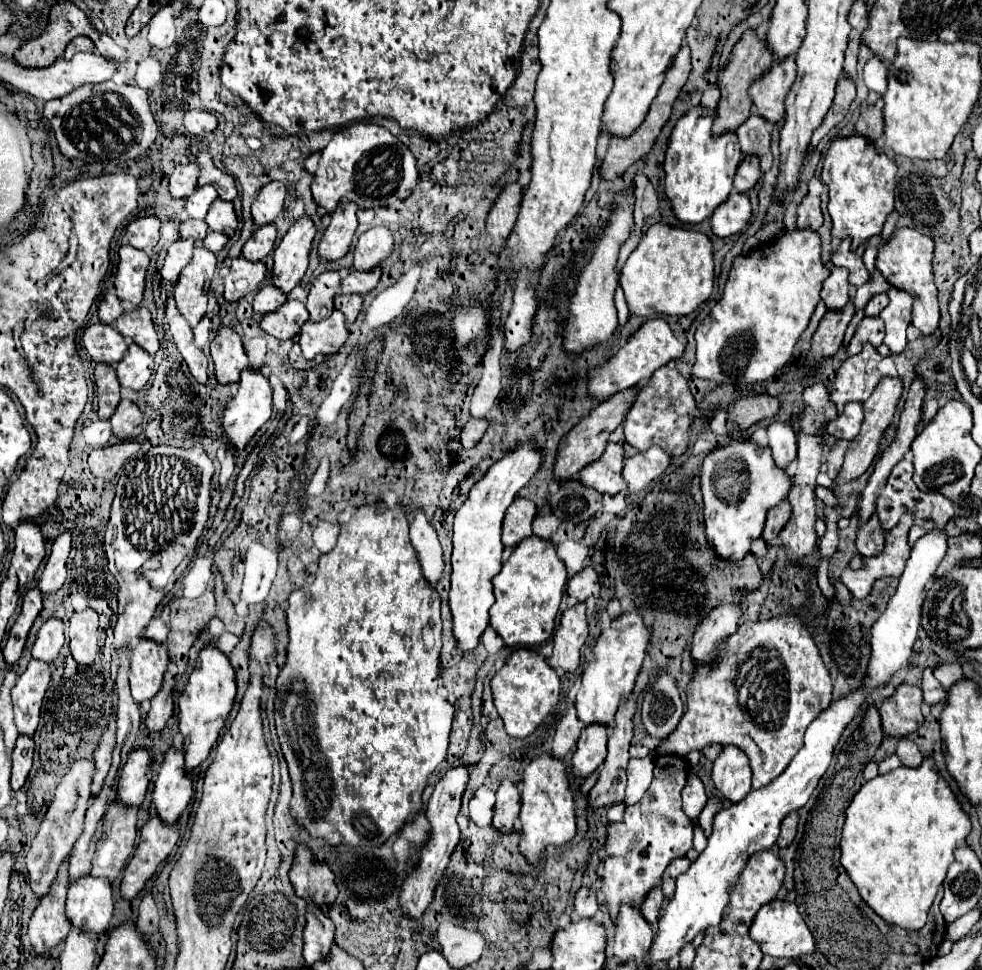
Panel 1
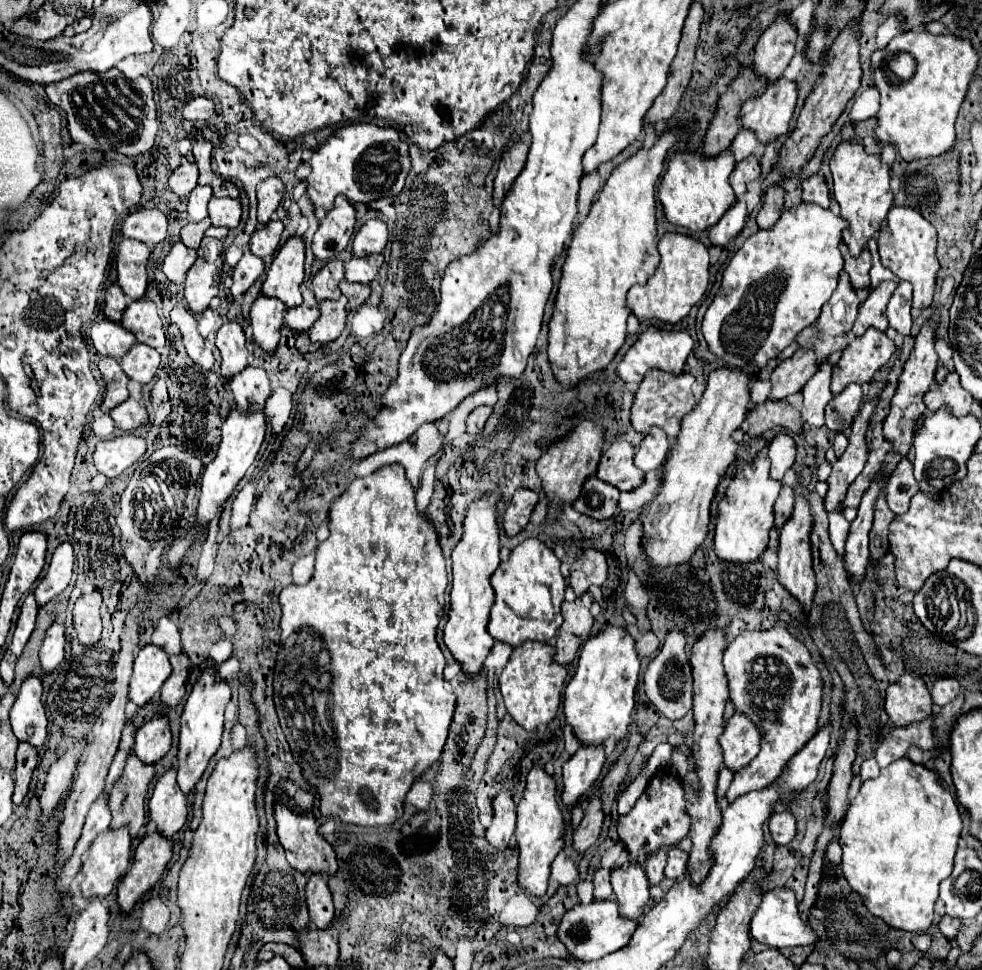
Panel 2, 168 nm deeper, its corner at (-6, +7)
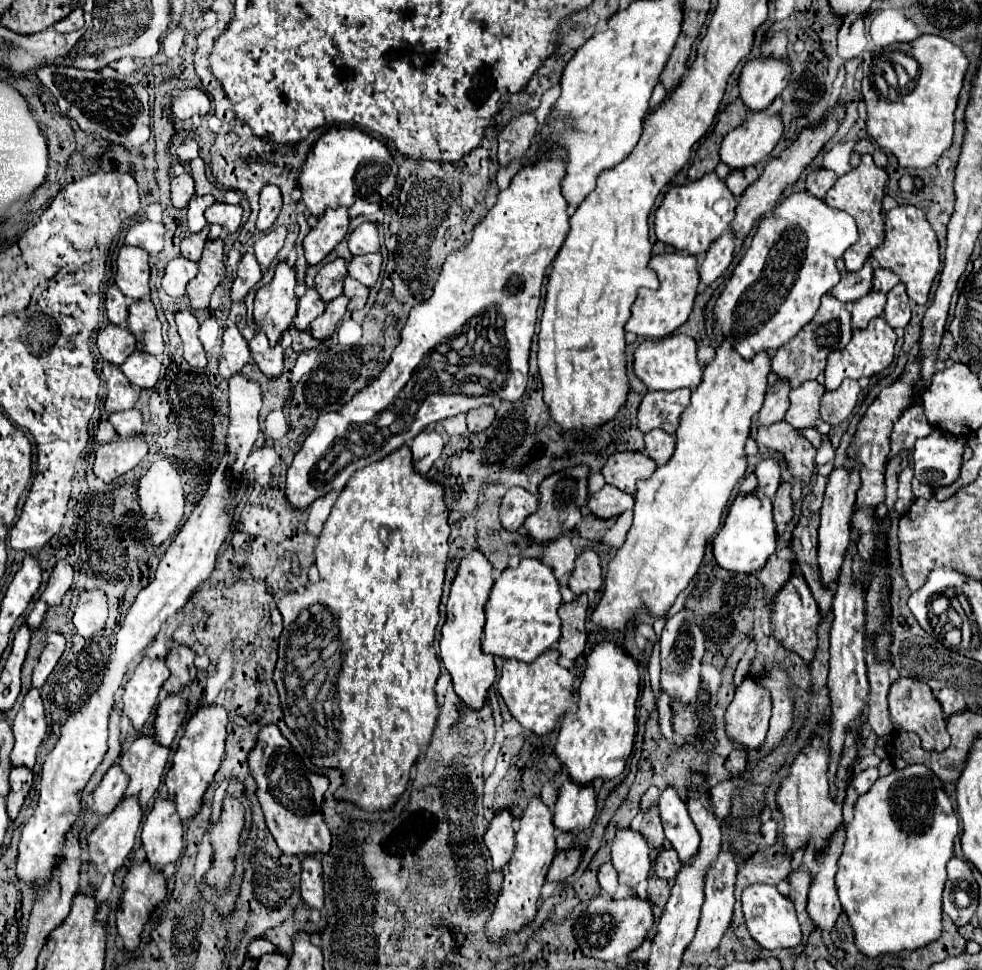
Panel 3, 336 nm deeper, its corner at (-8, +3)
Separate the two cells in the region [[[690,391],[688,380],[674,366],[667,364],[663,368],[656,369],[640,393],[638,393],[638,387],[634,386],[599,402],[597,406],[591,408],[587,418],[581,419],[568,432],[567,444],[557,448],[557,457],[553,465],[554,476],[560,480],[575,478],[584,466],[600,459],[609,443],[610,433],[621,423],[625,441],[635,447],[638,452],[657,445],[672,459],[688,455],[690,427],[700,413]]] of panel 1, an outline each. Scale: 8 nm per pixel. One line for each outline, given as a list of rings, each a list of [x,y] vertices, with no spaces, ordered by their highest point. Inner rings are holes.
[[[667,364],[663,368],[656,369],[652,378],[638,393],[636,402],[623,421],[625,441],[638,452],[657,445],[672,459],[688,455],[690,427],[700,413],[690,391],[688,380],[674,366]]]
[[[638,387],[624,390],[624,392],[615,393],[615,396],[601,401],[597,406],[593,406],[587,418],[581,419],[570,430],[566,436],[567,444],[557,448],[557,457],[555,465],[553,465],[553,473],[560,480],[567,480],[577,477],[580,470],[584,466],[591,464],[593,461],[600,459],[604,453],[610,433],[616,429],[621,423],[623,424],[626,415],[632,409],[632,405],[636,402],[638,396]]]

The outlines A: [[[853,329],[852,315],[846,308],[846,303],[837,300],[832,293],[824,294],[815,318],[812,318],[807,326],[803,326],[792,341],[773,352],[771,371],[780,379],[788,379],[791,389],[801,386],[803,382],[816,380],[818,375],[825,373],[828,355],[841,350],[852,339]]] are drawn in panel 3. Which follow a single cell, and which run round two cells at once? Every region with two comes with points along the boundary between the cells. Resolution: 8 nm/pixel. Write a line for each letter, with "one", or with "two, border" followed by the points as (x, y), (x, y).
A: one

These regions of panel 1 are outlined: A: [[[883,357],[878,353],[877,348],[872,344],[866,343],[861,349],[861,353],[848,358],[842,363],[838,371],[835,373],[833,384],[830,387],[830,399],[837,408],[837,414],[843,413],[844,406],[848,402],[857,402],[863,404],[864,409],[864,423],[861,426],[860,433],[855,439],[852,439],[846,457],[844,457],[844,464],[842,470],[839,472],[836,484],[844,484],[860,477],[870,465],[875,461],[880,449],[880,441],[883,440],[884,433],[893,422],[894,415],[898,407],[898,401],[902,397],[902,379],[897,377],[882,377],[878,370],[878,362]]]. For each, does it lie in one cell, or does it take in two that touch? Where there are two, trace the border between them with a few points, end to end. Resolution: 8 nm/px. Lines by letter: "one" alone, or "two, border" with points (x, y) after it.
A: two, border (883, 377), (873, 390), (863, 403)

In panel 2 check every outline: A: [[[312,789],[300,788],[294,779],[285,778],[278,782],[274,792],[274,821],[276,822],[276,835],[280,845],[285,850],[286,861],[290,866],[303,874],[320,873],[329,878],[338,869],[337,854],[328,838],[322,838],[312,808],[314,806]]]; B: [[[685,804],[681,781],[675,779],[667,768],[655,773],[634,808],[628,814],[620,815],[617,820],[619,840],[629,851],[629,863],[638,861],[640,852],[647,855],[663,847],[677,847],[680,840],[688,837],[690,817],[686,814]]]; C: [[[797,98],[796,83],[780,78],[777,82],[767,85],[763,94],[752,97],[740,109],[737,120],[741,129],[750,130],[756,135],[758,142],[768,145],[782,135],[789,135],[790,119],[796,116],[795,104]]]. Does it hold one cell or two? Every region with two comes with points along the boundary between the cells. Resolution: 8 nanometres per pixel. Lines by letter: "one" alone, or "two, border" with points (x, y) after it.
A: one
B: one
C: one

